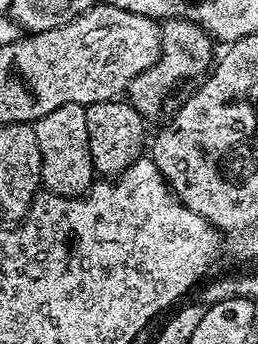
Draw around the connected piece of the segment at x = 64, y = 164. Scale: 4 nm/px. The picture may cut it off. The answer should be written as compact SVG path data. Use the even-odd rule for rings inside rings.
M60 104L48 116L33 123L36 144L40 144L42 186L51 194L80 198L96 181L92 152L88 148L88 116L80 104Z

